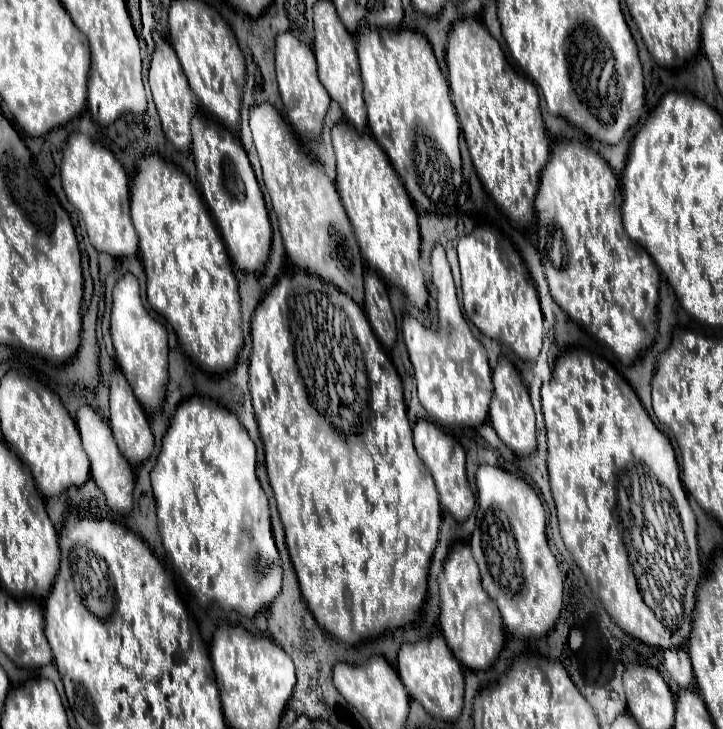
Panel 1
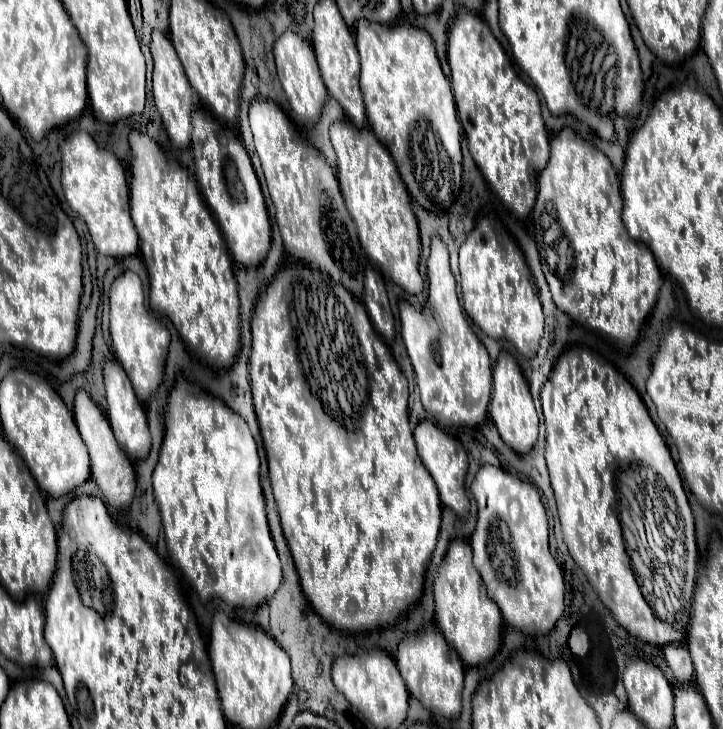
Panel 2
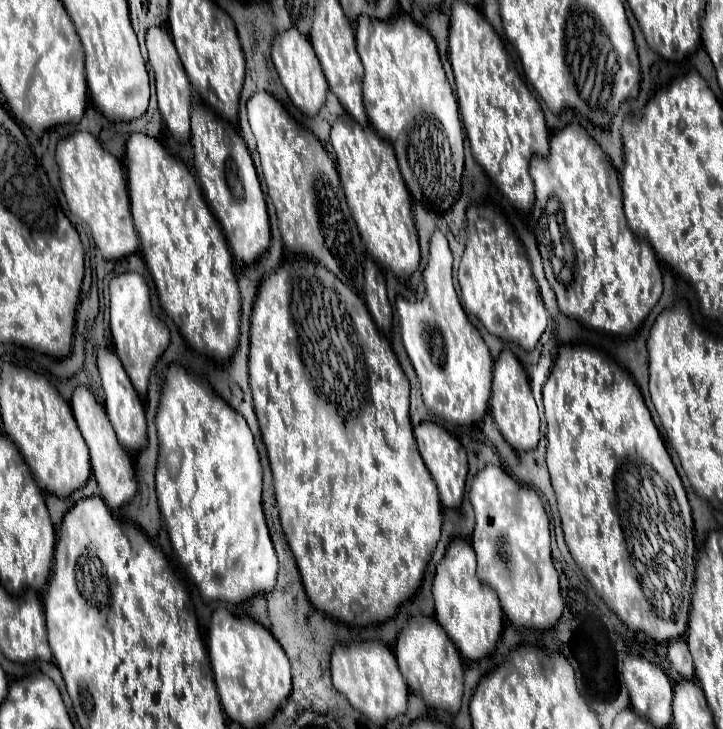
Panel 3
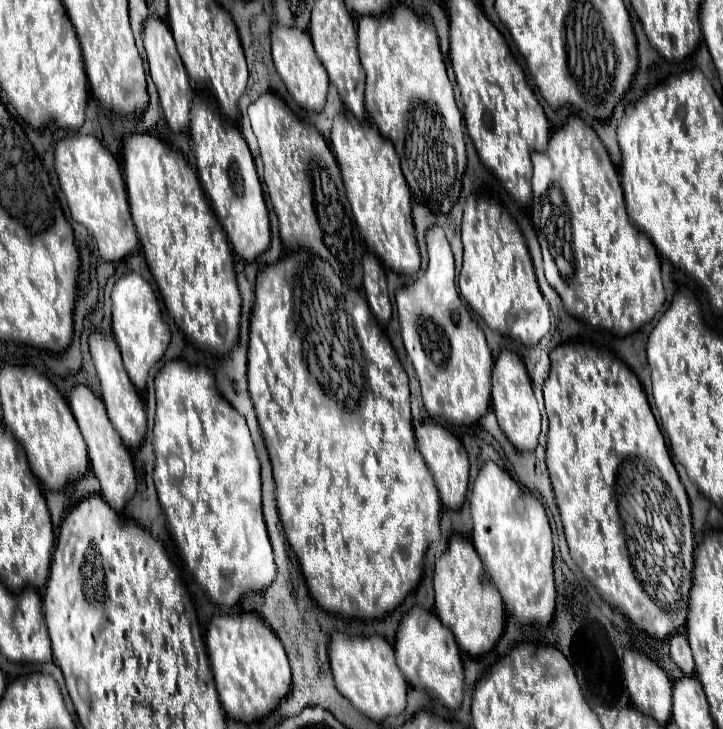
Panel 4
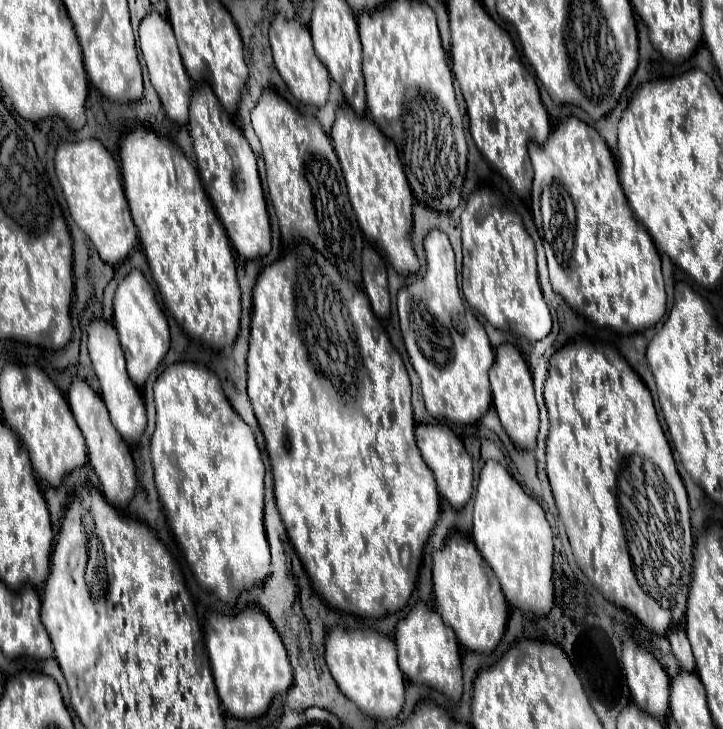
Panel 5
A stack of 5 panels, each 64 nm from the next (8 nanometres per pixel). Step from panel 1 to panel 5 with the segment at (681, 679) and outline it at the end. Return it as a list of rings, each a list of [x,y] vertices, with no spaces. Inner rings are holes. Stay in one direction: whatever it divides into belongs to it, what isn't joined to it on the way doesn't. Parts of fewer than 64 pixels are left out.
[[[672,628],[666,636],[668,636],[668,640],[670,640],[672,654],[676,656],[678,664],[682,666],[682,670],[692,672],[692,670],[694,670],[694,660],[692,660],[692,648],[690,648],[690,644],[688,644],[686,632],[684,632],[682,628]]]

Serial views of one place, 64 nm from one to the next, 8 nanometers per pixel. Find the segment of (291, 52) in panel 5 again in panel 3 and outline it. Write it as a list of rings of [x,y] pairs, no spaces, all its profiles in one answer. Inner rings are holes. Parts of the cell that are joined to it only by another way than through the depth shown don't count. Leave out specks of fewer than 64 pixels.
[[[296,28],[282,32],[274,38],[272,44],[272,60],[278,70],[278,76],[292,100],[292,104],[304,114],[304,116],[316,116],[322,104],[326,102],[326,92],[328,92],[328,82],[324,80],[324,72],[316,60],[316,54],[312,52],[312,44],[306,36],[300,36]]]

